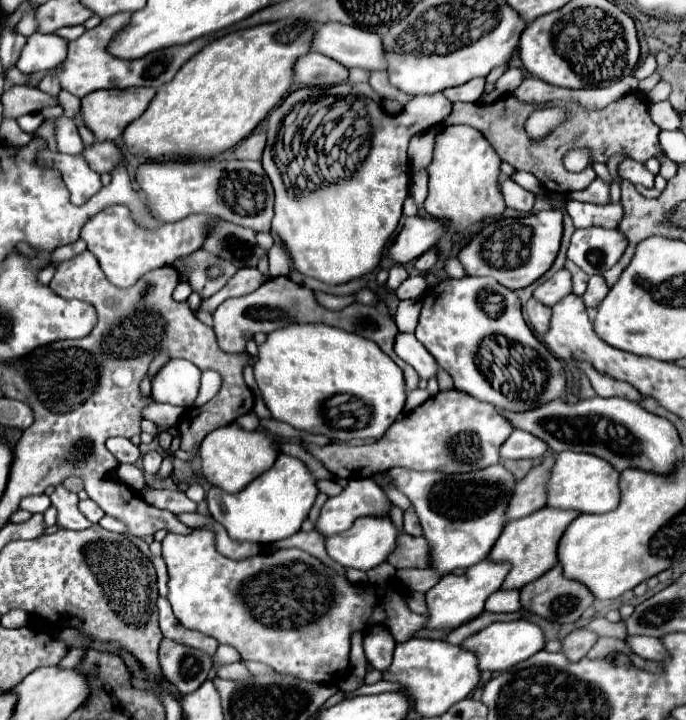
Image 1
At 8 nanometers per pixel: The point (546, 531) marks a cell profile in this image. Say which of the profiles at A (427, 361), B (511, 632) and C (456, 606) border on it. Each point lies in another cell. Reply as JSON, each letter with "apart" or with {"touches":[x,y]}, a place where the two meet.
{"A":"apart","B":"apart","C":{"touches":[508,571]}}

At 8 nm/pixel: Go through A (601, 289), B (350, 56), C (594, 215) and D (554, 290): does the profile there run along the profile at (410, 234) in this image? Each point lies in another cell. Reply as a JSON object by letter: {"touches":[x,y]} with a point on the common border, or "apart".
{"A":"apart","B":"apart","C":"apart","D":"apart"}

